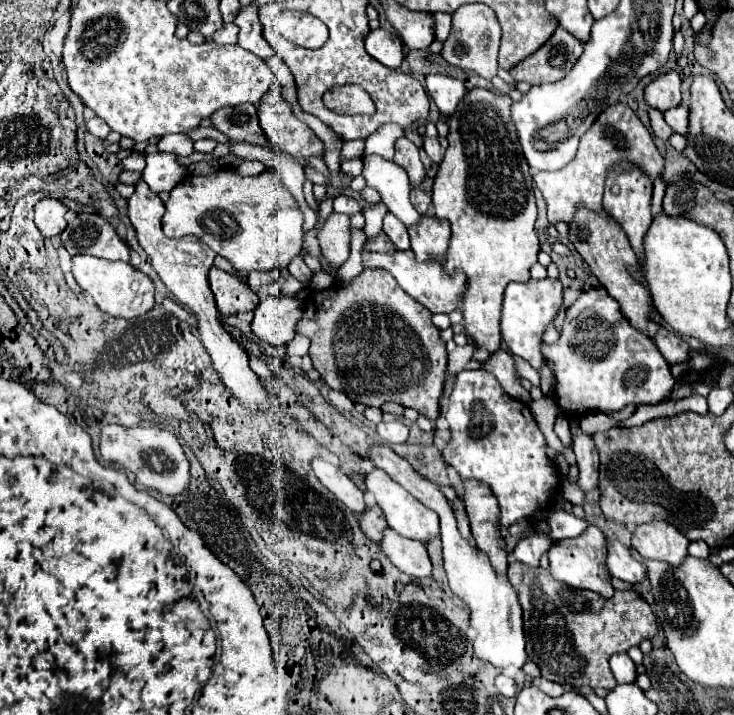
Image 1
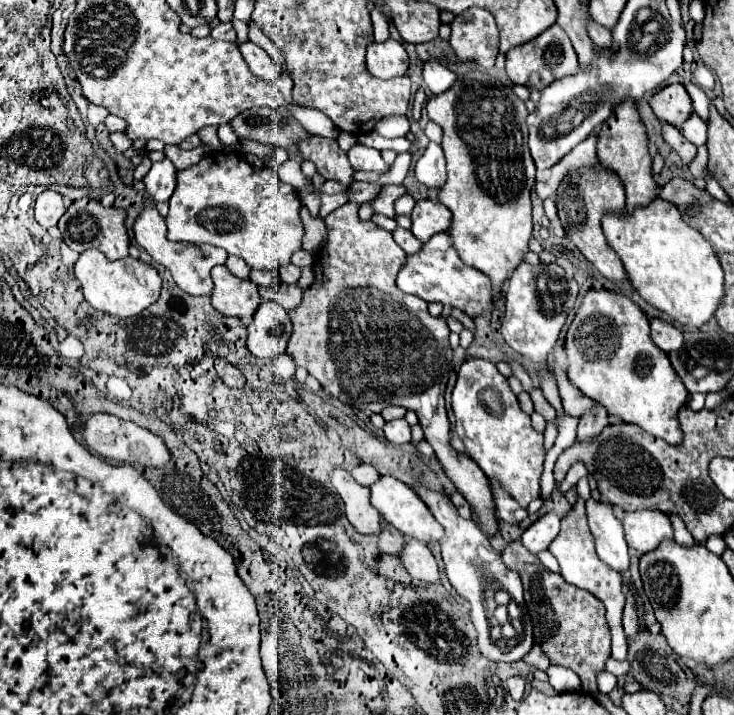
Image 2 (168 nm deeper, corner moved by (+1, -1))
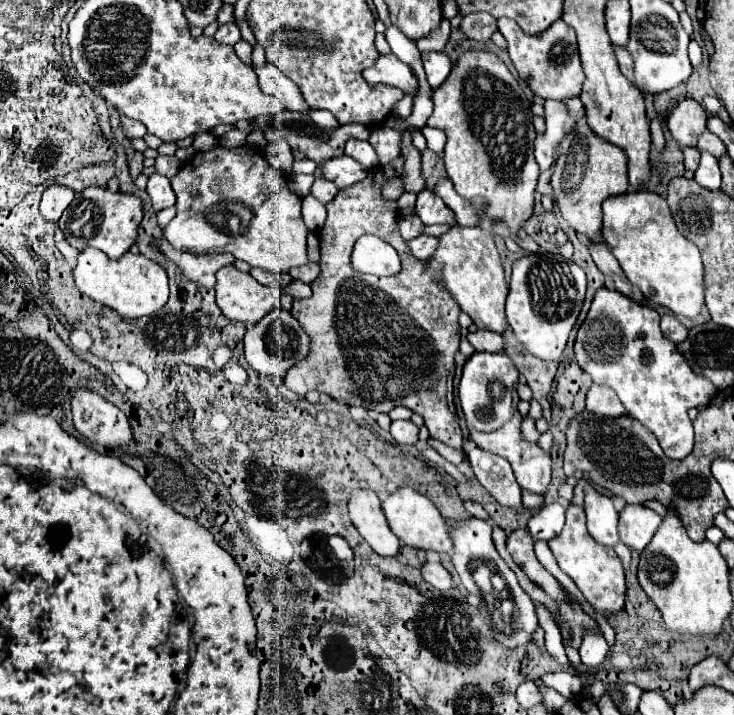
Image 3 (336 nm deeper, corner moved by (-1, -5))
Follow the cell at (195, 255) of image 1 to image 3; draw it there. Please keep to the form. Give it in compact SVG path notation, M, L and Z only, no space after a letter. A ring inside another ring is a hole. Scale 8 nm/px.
M155 239L151 243L153 249L157 249L161 255L165 255L169 261L173 261L181 273L207 289L215 287L215 271L227 265L233 265L235 257L231 253L215 253L215 255L195 255L189 251L177 251L171 247L171 243L167 239Z

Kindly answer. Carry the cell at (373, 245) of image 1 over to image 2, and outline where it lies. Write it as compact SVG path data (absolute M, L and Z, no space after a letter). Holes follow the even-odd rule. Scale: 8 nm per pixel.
M347 201L323 219L329 233L327 245L315 257L313 285L303 291L303 301L289 311L293 335L287 345L287 353L293 357L295 365L305 367L309 375L313 375L323 385L323 389L331 393L331 397L349 407L357 407L367 415L381 413L387 405L401 405L415 411L425 439L435 449L435 455L447 477L473 507L481 529L493 537L497 533L497 515L491 489L487 487L487 477L479 465L471 463L465 453L455 451L449 443L451 427L443 395L453 361L453 349L449 345L447 321L443 317L433 317L427 311L427 301L415 295L407 295L395 285L395 277L405 265L405 251L393 241L389 231L377 227L373 221L361 221L357 209L357 201Z

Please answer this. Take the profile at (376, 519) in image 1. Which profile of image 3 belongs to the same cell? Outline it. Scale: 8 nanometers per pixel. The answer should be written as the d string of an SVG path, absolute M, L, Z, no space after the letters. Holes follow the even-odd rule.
M403 545L401 551L399 551L399 555L397 555L397 559L405 561L405 563L411 565L411 567L419 567L421 563L425 563L425 551L423 551L423 549L415 549L415 547Z

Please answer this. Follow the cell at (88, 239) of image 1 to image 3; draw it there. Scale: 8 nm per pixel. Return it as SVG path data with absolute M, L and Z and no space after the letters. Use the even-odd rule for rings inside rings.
M87 187L83 193L77 193L71 205L63 211L59 219L59 227L69 241L71 247L83 251L87 247L95 247L103 251L109 259L123 257L137 239L137 227L141 223L143 209L141 199L135 195L111 193L103 187Z

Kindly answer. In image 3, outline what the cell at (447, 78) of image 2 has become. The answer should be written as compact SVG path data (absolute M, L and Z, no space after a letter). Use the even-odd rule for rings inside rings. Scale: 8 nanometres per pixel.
M423 53L421 59L423 59L423 67L425 67L431 89L441 87L441 83L449 77L453 69L453 63L449 61L449 57L443 53Z

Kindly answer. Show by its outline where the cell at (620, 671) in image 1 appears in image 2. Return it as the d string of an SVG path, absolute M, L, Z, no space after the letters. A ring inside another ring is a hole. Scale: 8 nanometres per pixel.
M580 496L577 497L575 505L571 507L571 511L563 517L561 533L551 541L549 551L557 557L557 561L561 565L561 575L565 577L567 583L593 593L601 603L605 603L605 609L607 609L605 617L609 621L609 625L611 625L611 639L613 639L611 655L615 659L619 659L619 661L625 661L627 659L627 639L625 639L623 623L621 623L623 607L625 607L623 579L621 579L621 573L619 571L615 571L609 565L603 565L603 561L599 561L599 557L595 553L593 535L591 535L591 531L587 527L585 500Z

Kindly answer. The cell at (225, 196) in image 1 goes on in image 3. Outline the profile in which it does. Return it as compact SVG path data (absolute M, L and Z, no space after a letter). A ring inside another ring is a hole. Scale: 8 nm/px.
M215 147L207 153L195 153L195 157L171 177L171 187L177 195L177 215L163 229L163 237L179 251L191 253L231 253L235 259L247 261L251 267L261 267L273 273L287 273L291 267L307 263L307 233L301 215L301 197L287 189L288 177L273 169L265 157L249 147L231 151Z

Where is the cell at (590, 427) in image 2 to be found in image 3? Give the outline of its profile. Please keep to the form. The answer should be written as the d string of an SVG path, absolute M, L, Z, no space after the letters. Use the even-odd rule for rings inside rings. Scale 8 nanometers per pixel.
M593 385L587 393L587 411L599 417L621 417L625 415L625 407L605 385Z

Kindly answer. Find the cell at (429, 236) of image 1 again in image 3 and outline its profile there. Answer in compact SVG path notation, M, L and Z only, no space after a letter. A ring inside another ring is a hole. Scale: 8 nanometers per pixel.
M421 191L417 195L415 215L423 221L423 225L455 225L453 211L441 199L437 199L433 191Z

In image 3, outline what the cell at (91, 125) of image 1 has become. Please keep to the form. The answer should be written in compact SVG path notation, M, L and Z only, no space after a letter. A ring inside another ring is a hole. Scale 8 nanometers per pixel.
M121 115L121 127L127 137L145 137L145 133L147 133L145 125L141 125L139 121L133 121L129 117L123 117L123 115Z

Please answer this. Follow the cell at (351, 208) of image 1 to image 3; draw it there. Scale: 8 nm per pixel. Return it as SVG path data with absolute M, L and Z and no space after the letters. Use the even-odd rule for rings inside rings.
M317 177L315 183L313 183L313 187L311 187L311 195L315 199L319 199L321 203L329 203L337 195L337 191L339 189L331 181L325 181L323 177Z

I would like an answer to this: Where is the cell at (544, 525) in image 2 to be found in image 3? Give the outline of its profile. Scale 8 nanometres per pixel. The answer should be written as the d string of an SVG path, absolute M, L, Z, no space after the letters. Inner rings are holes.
M549 503L543 505L541 511L537 511L529 519L527 531L531 533L533 541L549 541L561 533L563 525L565 525L565 507L561 503Z

